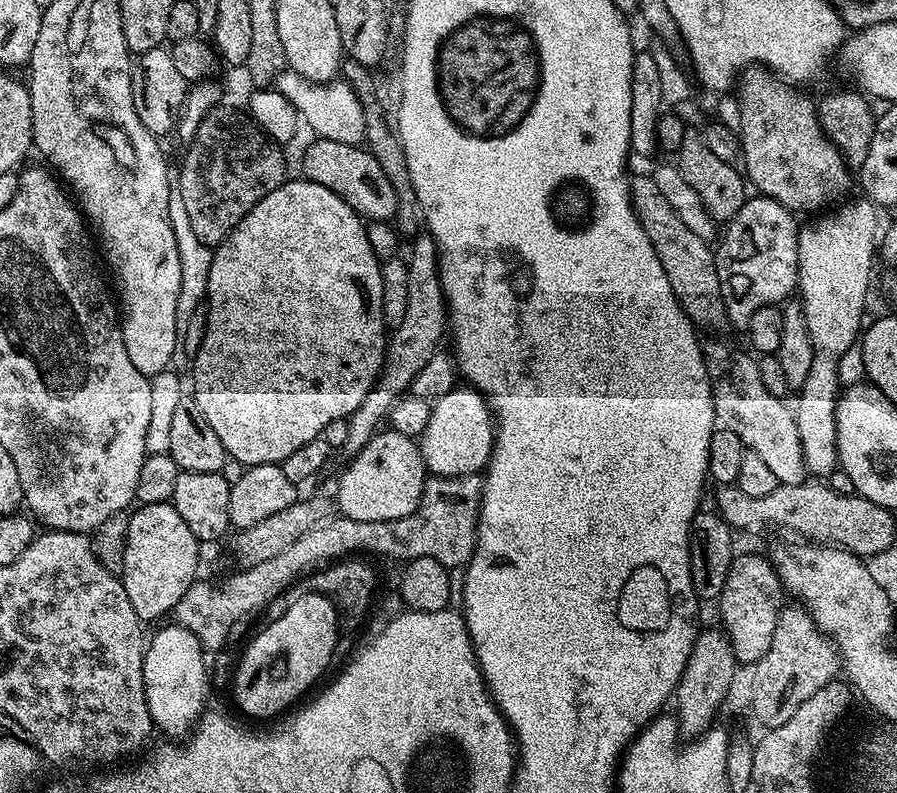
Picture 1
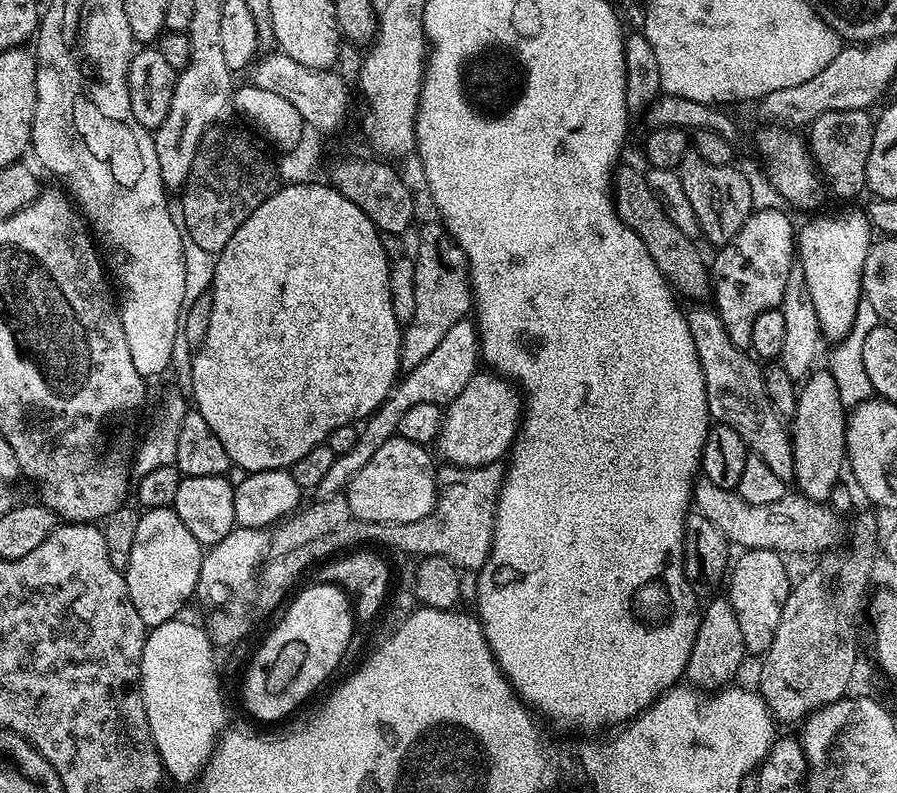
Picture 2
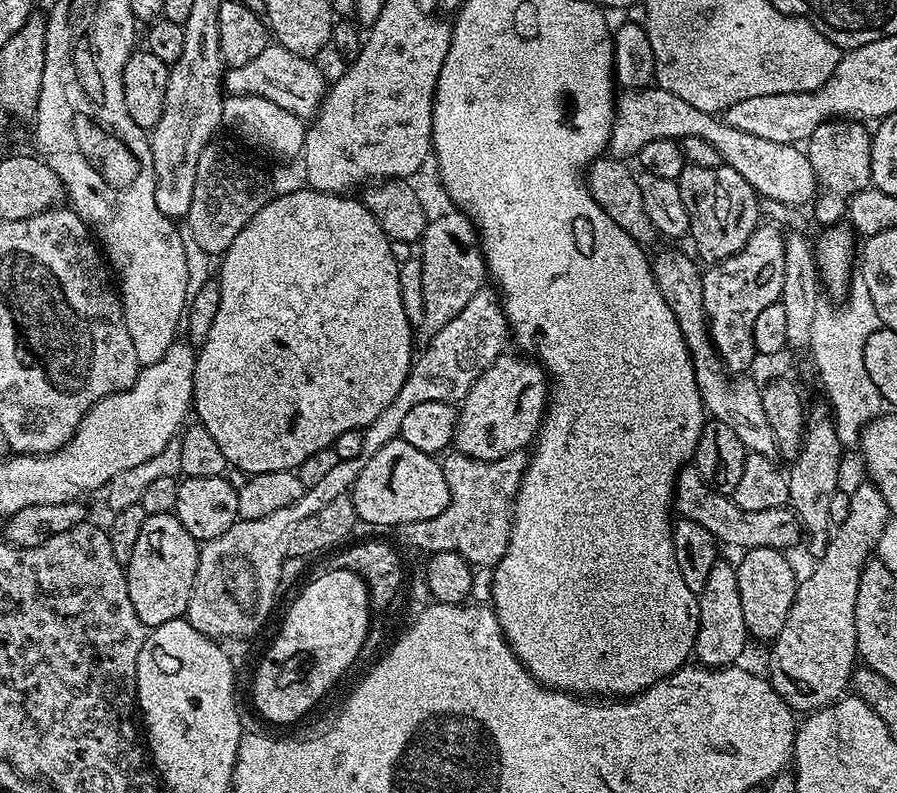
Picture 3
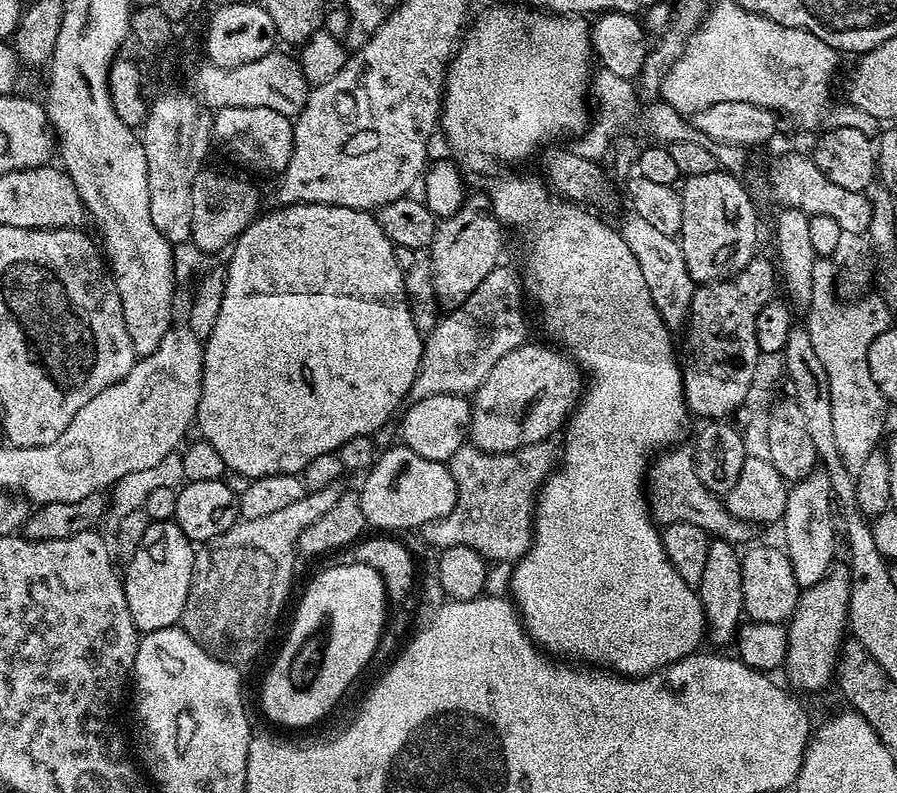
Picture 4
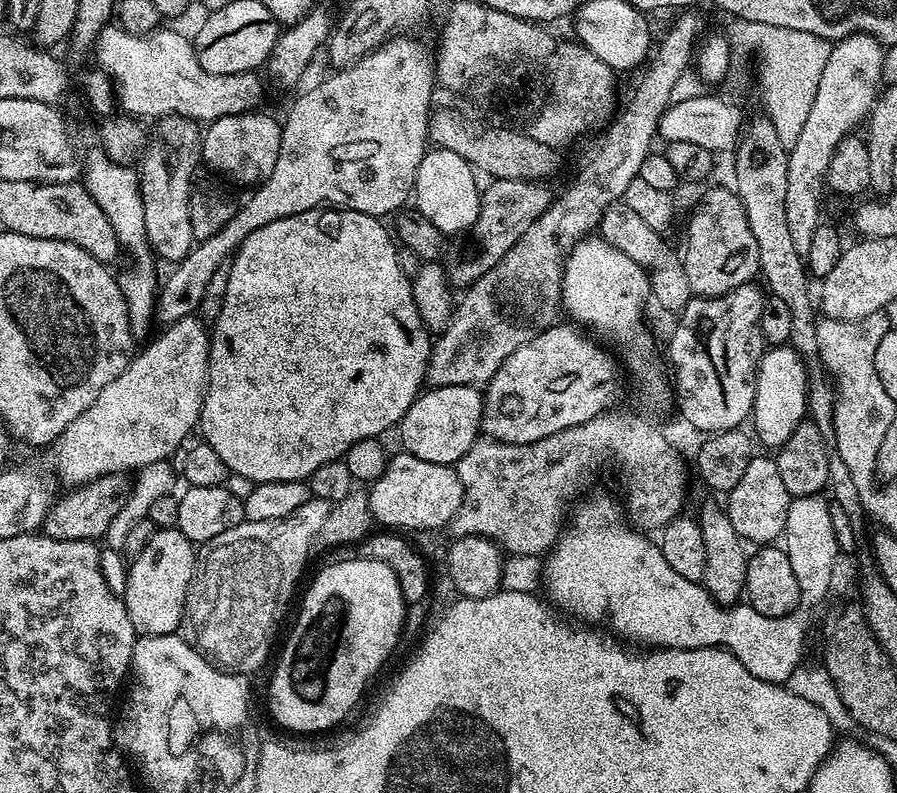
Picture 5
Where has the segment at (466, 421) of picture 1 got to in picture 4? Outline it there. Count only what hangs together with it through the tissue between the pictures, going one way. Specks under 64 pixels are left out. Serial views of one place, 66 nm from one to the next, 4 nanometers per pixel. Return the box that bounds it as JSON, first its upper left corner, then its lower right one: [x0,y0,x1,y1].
[468,342,586,454]

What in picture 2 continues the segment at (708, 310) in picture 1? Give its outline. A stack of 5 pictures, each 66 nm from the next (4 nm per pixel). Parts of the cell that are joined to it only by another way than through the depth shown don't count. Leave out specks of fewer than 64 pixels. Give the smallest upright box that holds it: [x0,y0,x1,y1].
[612,164,710,301]

